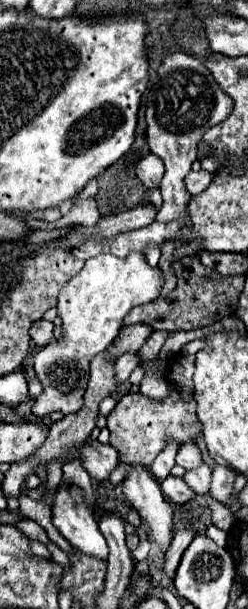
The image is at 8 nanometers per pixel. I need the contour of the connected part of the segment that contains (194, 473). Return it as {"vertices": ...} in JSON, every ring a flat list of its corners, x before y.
{"vertices":[[203,463,197,469,191,469,183,475,183,481,195,491,195,493,209,493,209,483,211,483,211,469,207,467,207,463]]}

